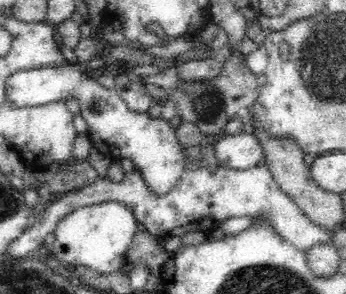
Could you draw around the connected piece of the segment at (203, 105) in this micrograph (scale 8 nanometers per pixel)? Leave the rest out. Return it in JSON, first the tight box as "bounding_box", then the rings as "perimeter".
{"bounding_box":[168,52,260,134],"perimeter":[[[234,52],[223,61],[224,67],[218,74],[201,79],[187,79],[177,77],[172,85],[168,86],[168,97],[176,108],[176,116],[182,122],[196,125],[204,134],[218,134],[228,125],[228,121],[238,119],[242,109],[249,108],[256,103],[260,88],[257,76],[254,75],[242,62],[239,52]]]}

